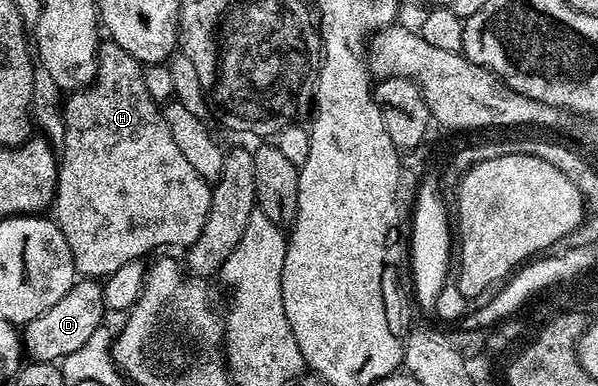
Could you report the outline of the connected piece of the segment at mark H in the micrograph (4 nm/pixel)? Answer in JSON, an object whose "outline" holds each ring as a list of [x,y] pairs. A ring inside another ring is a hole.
{"outline":[[[106,40],[98,47],[98,71],[93,82],[85,90],[75,90],[65,99],[62,115],[64,116],[64,144],[60,147],[60,161],[58,164],[58,187],[54,193],[52,207],[53,221],[58,223],[60,232],[64,232],[64,240],[68,240],[68,248],[72,252],[75,271],[79,275],[95,280],[105,279],[118,268],[128,264],[129,261],[145,259],[149,250],[158,250],[161,246],[182,246],[188,248],[204,232],[204,220],[208,220],[210,211],[211,183],[203,180],[200,172],[184,160],[184,152],[176,148],[172,141],[172,132],[168,132],[168,124],[164,120],[159,103],[148,96],[148,87],[144,85],[142,71],[143,63],[136,61],[120,44],[113,40]]]}

